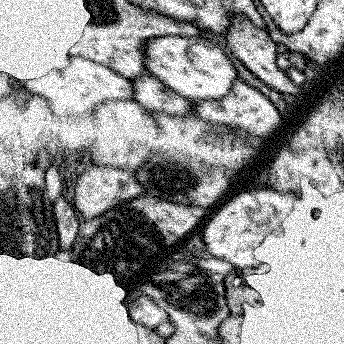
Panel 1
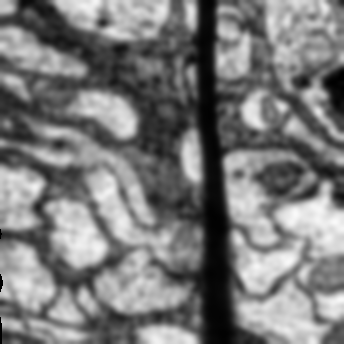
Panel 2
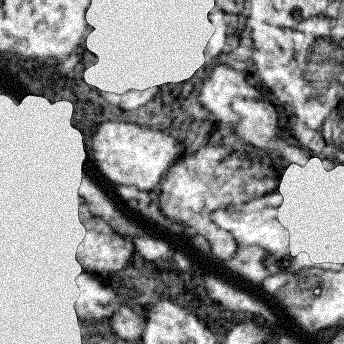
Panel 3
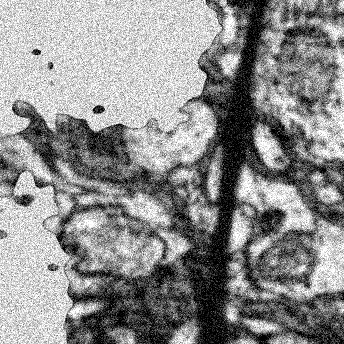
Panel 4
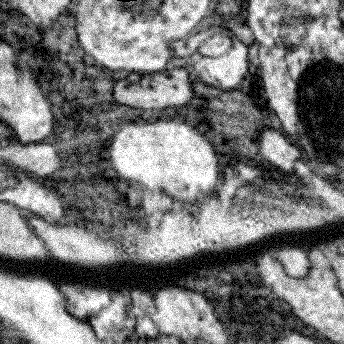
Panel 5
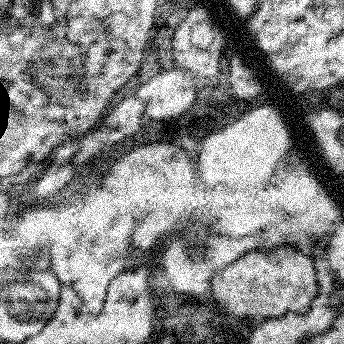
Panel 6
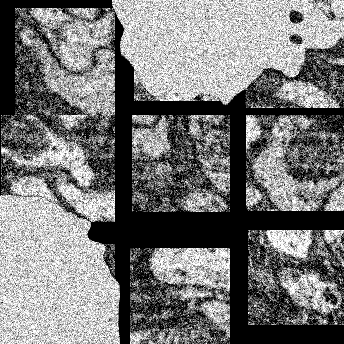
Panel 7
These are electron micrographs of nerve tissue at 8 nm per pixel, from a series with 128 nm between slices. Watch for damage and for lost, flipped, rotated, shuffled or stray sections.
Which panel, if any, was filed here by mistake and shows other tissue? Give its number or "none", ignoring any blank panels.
1

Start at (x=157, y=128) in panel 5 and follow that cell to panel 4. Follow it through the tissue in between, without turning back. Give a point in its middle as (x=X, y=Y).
(x=161, y=139)

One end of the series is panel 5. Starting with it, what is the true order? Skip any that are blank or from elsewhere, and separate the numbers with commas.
5, 7, 2, 3, 6, 4

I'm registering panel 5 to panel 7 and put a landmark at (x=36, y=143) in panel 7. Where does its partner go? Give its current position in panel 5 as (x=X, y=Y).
(x=0, y=185)

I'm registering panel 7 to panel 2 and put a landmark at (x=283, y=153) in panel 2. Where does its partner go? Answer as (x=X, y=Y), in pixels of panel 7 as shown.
(x=317, y=126)

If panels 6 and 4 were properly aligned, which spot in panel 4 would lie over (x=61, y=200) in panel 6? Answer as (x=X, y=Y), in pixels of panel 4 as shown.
(x=280, y=172)

